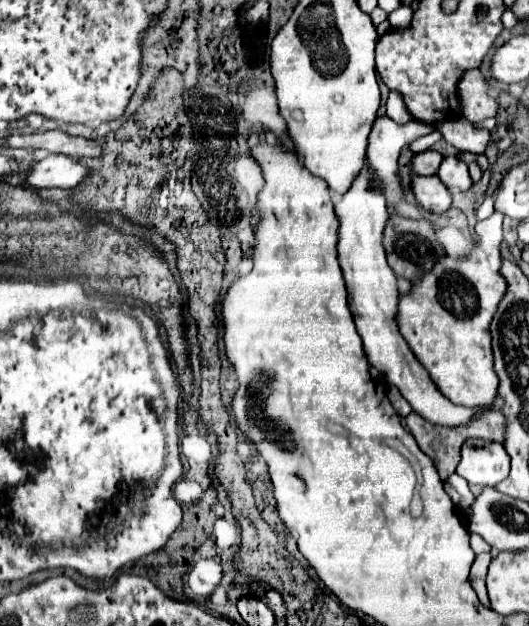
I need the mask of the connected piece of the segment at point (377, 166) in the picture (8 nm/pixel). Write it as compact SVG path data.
M378 117L376 125L372 127L372 141L368 143L368 165L372 169L374 175L374 187L386 197L386 203L396 205L400 201L404 201L404 193L402 193L402 183L398 177L398 155L400 149L406 147L408 143L412 143L414 139L428 135L434 131L434 125L424 125L418 121L410 121L406 125L398 125L394 123L390 117Z

